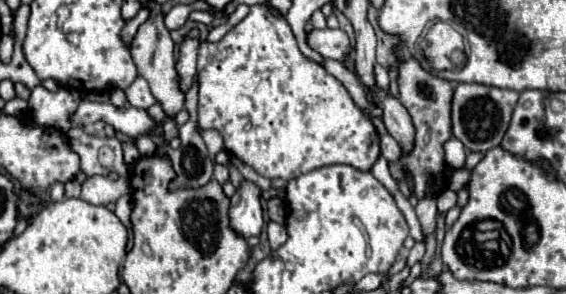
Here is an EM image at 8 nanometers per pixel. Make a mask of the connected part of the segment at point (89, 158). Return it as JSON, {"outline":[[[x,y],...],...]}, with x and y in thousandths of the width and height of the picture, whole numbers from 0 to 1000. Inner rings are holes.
{"outline":[[[127,432],[117,452],[117,466],[120,466],[124,507],[141,527],[141,575],[152,595],[191,595],[201,575],[201,568],[180,568],[173,554],[173,507],[180,493],[194,493],[201,507],[205,548],[216,541],[216,493],[212,493],[212,480],[198,480],[191,466],[173,466],[173,459],[148,452],[148,439],[138,439],[138,432]]]}

